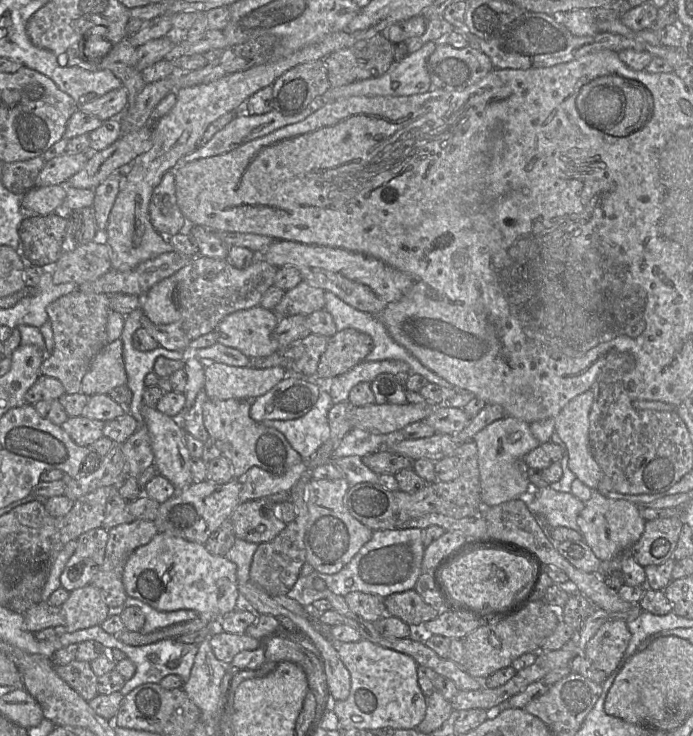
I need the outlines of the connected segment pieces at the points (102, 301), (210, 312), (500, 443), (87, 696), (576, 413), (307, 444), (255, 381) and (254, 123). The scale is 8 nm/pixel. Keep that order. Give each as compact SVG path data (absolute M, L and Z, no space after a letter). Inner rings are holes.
M75 290L58 298L46 308L53 330L54 348L50 354L45 354L41 374L58 379L66 394L82 392L82 380L92 360L109 343L106 326L110 312L110 296Z
M256 256L256 259L243 269L232 266L227 259L194 257L175 274L180 318L168 325L157 325L143 314L142 327L161 347L183 352L192 341L214 331L229 314L258 306L265 292L274 284L277 270L278 268L260 256Z
M512 416L498 419L473 438L478 450L481 499L484 506L496 506L504 502L524 498L531 492L528 466L524 457L540 445L531 432L530 424Z
M73 660L67 665L54 666L54 670L85 701L89 702L99 694L98 677L93 672L90 663Z
M591 389L569 401L554 418L555 432L566 446L568 467L576 478L597 489L602 470L595 460L589 440L589 413L593 404Z
M320 391L317 402L304 416L293 420L270 420L264 423L281 432L305 461L330 438L328 412L333 405L331 396Z
M213 362L212 364L206 366L204 373L204 390L209 399L246 399L250 405L257 397L266 394L287 376L285 369L278 366L267 369L257 369L251 367L229 366L217 362Z
M324 94L316 97L303 112L293 116L284 116L275 110L261 115L239 111L209 141L182 158L182 163L227 153L244 143L300 122L324 105L323 98Z

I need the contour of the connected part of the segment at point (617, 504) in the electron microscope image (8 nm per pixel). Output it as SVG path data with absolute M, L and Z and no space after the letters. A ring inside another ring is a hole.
M593 490L589 500L584 502L584 508L577 517L577 524L583 540L592 549L596 557L609 561L619 554L627 554L630 548L641 537L646 520L640 515L636 504L624 499L614 499Z

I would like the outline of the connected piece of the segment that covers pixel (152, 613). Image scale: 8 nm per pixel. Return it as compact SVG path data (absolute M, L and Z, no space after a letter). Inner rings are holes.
M127 597L122 607L110 608L109 615L120 615L122 610L128 606L140 608L145 616L145 624L140 631L142 634L149 634L156 630L168 627L177 623L194 620L199 617L195 610L176 610L171 612L162 612L152 608L150 605L133 597Z

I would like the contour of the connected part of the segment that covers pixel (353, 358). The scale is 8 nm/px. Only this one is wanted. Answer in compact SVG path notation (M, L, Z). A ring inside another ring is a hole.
M352 328L337 331L328 340L318 364L317 375L335 378L344 374L365 361L372 349L373 340L369 335Z

